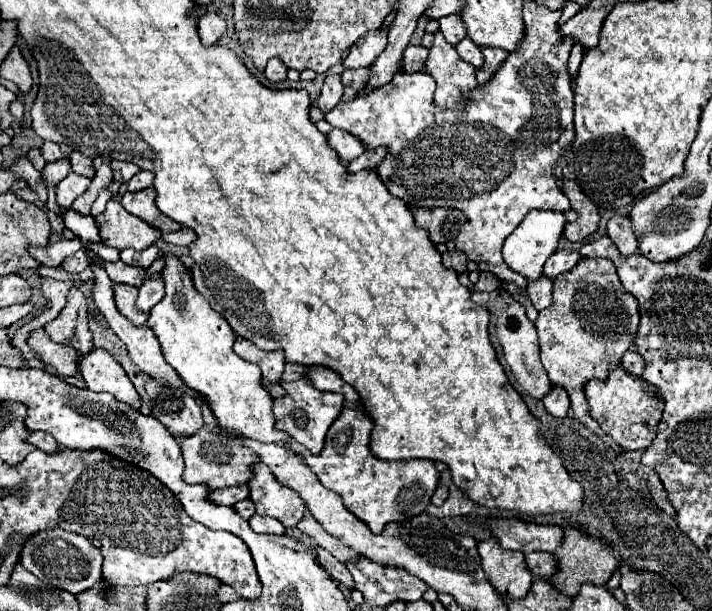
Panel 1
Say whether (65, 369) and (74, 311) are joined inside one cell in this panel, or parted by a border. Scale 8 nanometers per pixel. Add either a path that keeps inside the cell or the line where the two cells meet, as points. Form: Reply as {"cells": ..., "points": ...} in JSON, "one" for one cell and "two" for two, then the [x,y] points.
{"cells":"two","points":[[43,327],[43,330],[51,337],[53,342],[66,343],[67,346],[75,347],[75,350],[78,350],[81,356]]}

